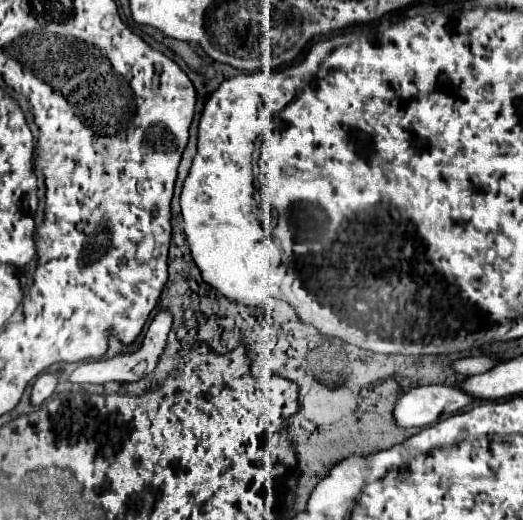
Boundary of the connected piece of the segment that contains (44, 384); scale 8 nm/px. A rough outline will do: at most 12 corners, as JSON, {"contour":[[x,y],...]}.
{"contour":[[43,372],[31,390],[31,404],[47,400],[57,374]]}

